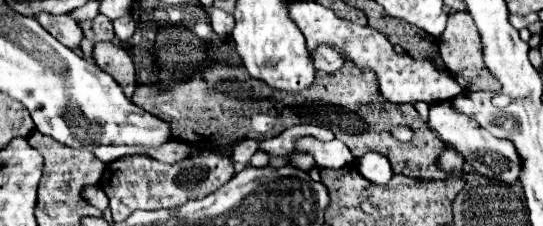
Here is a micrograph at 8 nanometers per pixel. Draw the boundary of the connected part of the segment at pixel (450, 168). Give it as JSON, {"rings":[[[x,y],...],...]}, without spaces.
{"rings":[[[446,147],[446,151],[440,155],[440,167],[446,171],[446,173],[454,173],[454,177],[460,177],[464,171],[462,171],[462,165],[464,165],[464,159],[450,147]]]}

